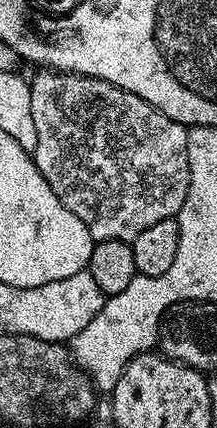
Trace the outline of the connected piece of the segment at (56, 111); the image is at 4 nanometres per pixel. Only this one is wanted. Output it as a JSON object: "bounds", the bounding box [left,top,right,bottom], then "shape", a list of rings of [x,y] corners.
{"bounds":[29,68,190,243],"shape":[[[45,68],[39,69],[35,74],[38,75],[29,79],[32,122],[36,126],[36,146],[32,157],[40,168],[44,180],[48,180],[52,192],[56,192],[60,204],[64,204],[64,208],[68,208],[68,212],[72,212],[72,216],[84,220],[84,228],[88,228],[94,241],[120,240],[133,243],[134,238],[140,236],[140,232],[144,232],[144,228],[152,228],[152,224],[160,224],[160,220],[165,218],[174,218],[179,208],[184,204],[184,196],[188,192],[188,180],[190,179],[187,127],[164,116],[164,112],[152,108],[152,104],[148,104],[148,100],[140,100],[140,96],[136,96],[124,88],[116,88],[99,78],[89,78],[83,74],[68,74]]]}

